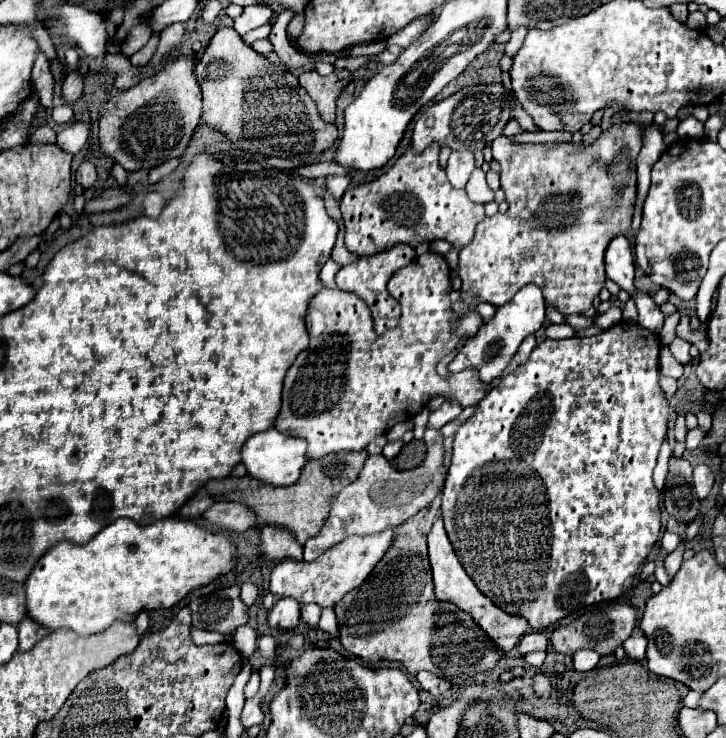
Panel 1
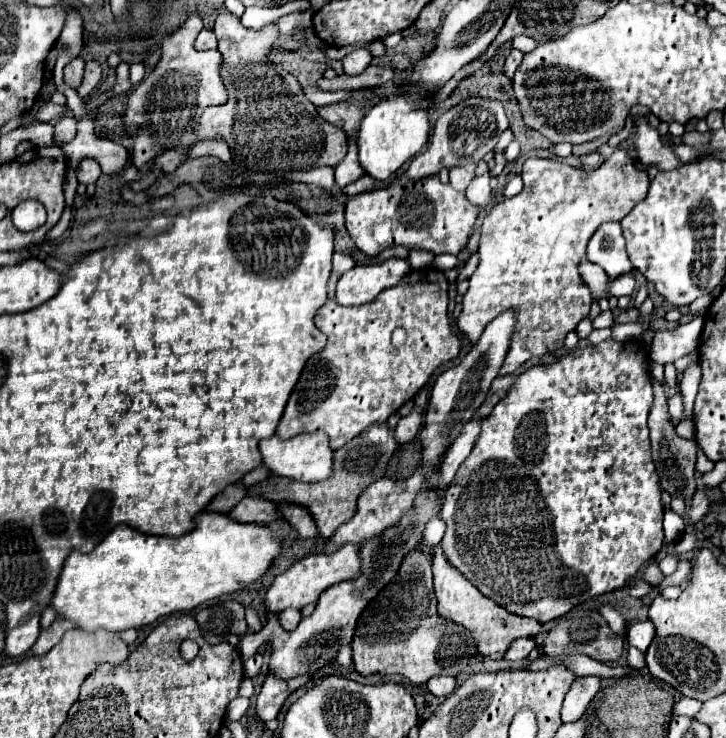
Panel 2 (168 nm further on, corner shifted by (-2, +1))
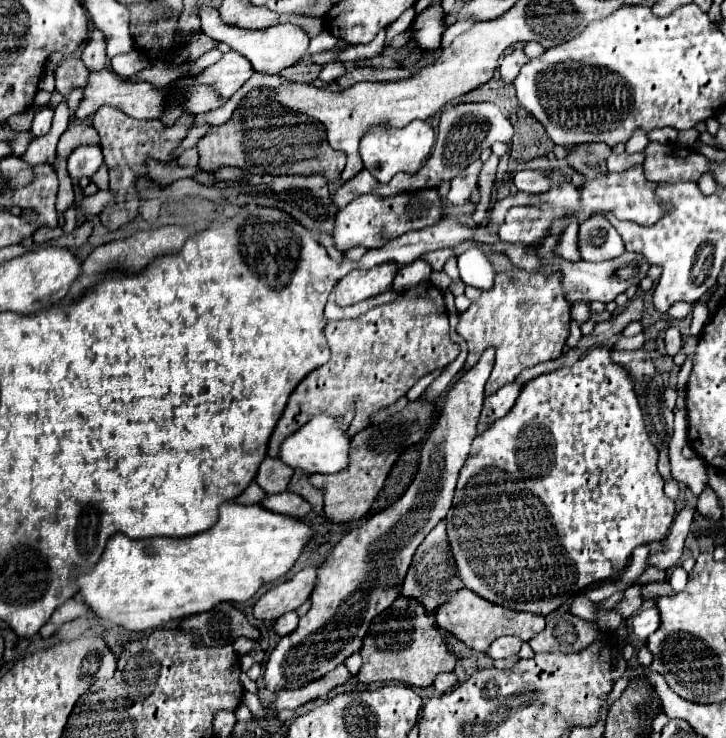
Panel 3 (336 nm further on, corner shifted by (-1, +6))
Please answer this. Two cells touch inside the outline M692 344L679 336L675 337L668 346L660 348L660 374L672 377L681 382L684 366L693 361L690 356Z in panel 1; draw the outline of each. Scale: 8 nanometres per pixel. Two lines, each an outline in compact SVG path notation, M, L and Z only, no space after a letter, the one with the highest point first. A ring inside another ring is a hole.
M679 336L675 337L673 341L668 345L669 352L679 363L682 363L683 366L689 364L690 361L693 361L690 356L690 348L692 344L690 341L687 341Z
M668 346L660 348L659 370L660 374L672 377L680 382L684 375L684 366L671 355Z

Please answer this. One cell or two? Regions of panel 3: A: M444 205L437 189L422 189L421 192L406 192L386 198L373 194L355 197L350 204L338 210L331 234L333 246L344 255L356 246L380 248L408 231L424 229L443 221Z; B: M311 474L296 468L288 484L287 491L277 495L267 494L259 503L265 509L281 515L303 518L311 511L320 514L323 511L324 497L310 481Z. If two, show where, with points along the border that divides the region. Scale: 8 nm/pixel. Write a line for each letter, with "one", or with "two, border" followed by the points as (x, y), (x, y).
A: one
B: two, border (287, 491), (293, 491), (301, 495), (309, 503), (311, 510)

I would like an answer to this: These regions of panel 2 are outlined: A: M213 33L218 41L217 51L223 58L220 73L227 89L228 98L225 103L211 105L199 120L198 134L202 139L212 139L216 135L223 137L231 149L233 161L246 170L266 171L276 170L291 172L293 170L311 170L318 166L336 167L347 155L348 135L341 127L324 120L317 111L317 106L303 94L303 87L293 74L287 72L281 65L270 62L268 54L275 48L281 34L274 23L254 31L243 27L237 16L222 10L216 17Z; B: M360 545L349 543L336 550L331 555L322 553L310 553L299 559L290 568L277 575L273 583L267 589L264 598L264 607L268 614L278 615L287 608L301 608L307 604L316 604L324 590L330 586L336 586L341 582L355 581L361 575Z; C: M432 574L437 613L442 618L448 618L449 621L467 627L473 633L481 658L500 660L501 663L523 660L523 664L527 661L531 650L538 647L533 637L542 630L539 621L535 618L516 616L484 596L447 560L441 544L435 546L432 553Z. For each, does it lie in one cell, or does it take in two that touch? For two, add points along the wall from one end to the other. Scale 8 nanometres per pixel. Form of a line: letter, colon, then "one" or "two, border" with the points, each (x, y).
A: one
B: one
C: two, border (532, 637), (519, 637), (504, 653), (505, 661)

